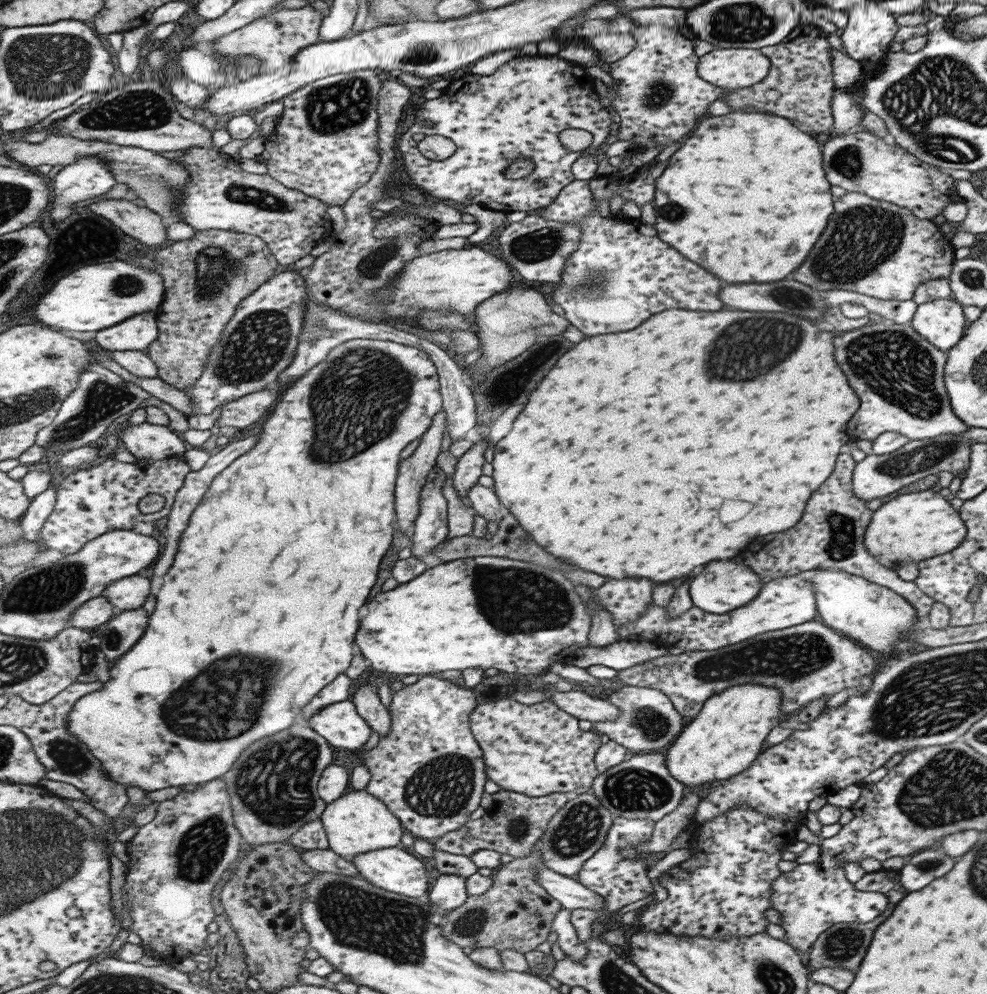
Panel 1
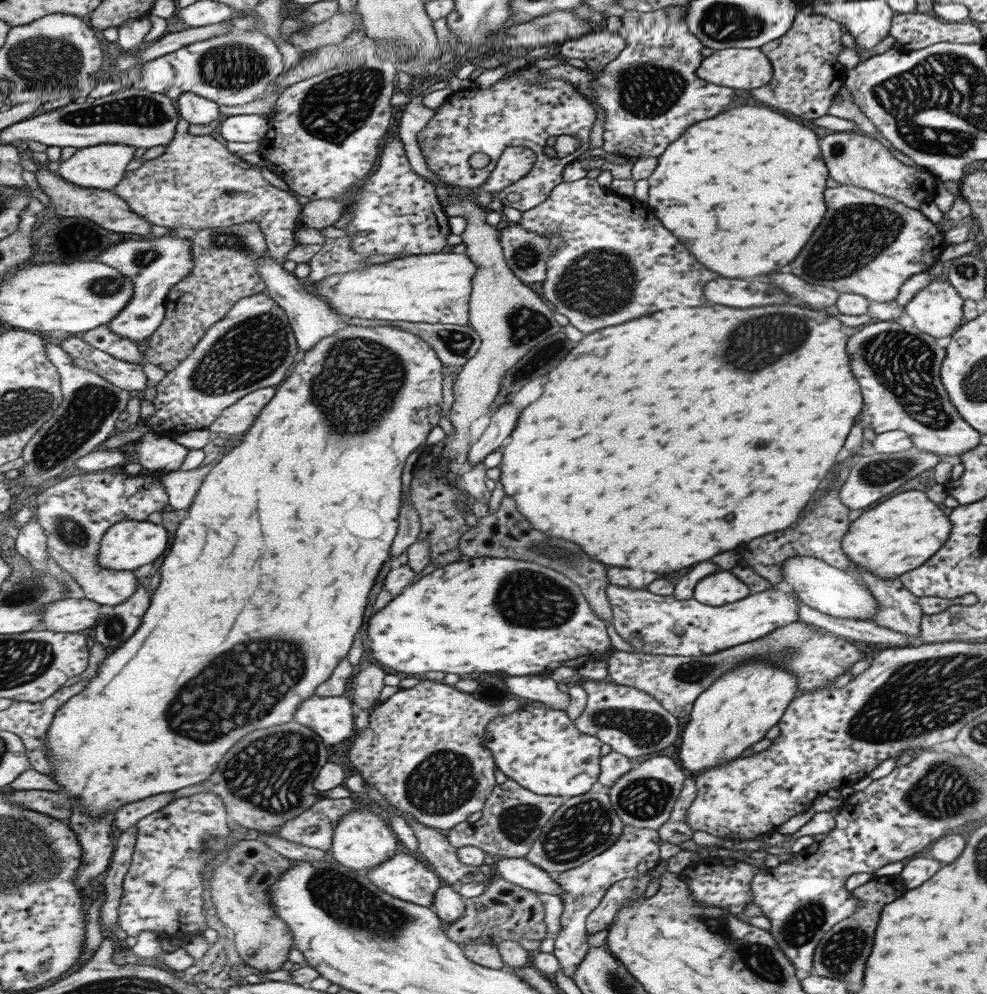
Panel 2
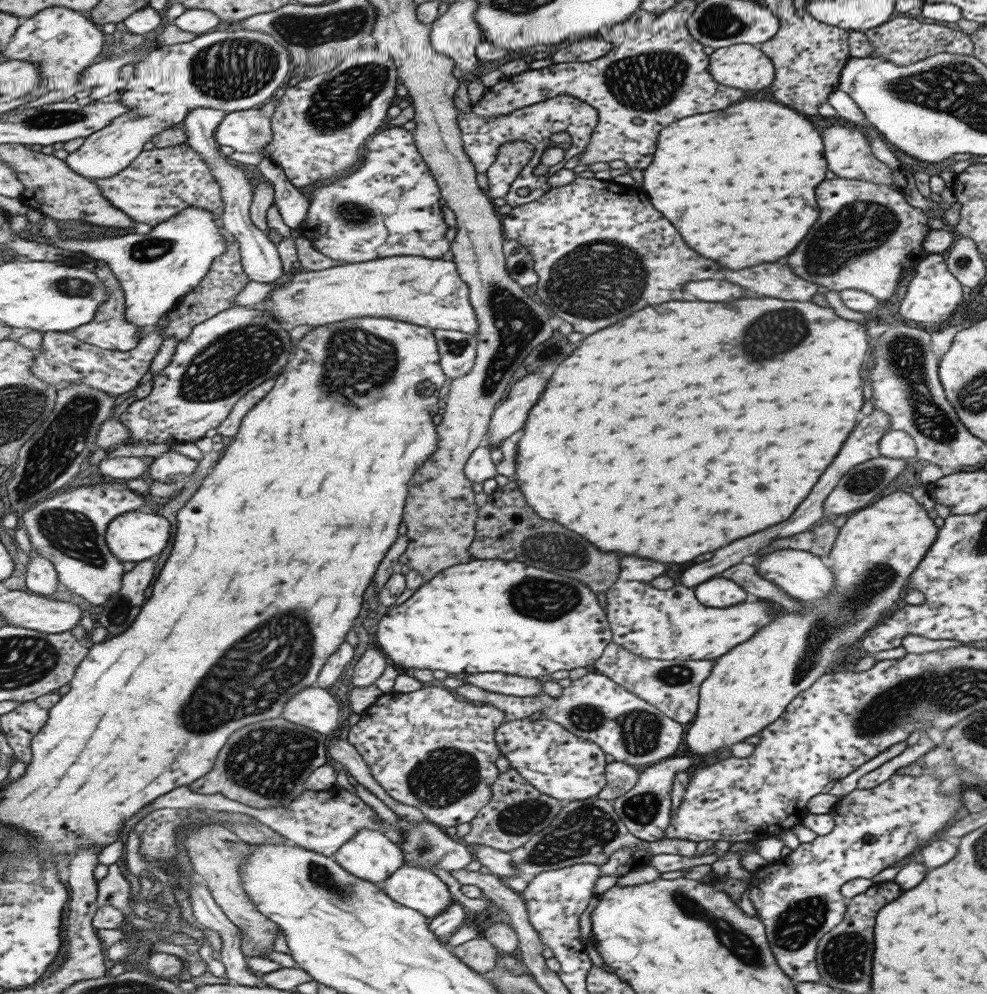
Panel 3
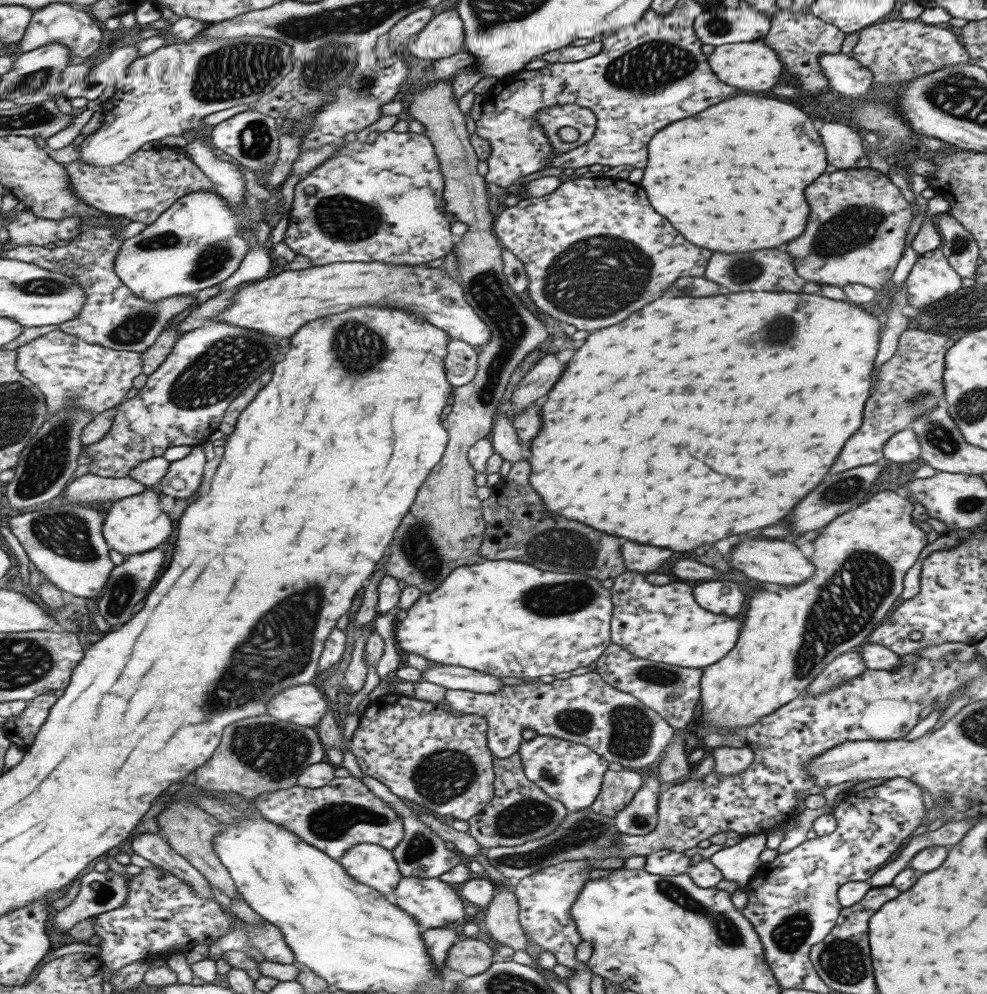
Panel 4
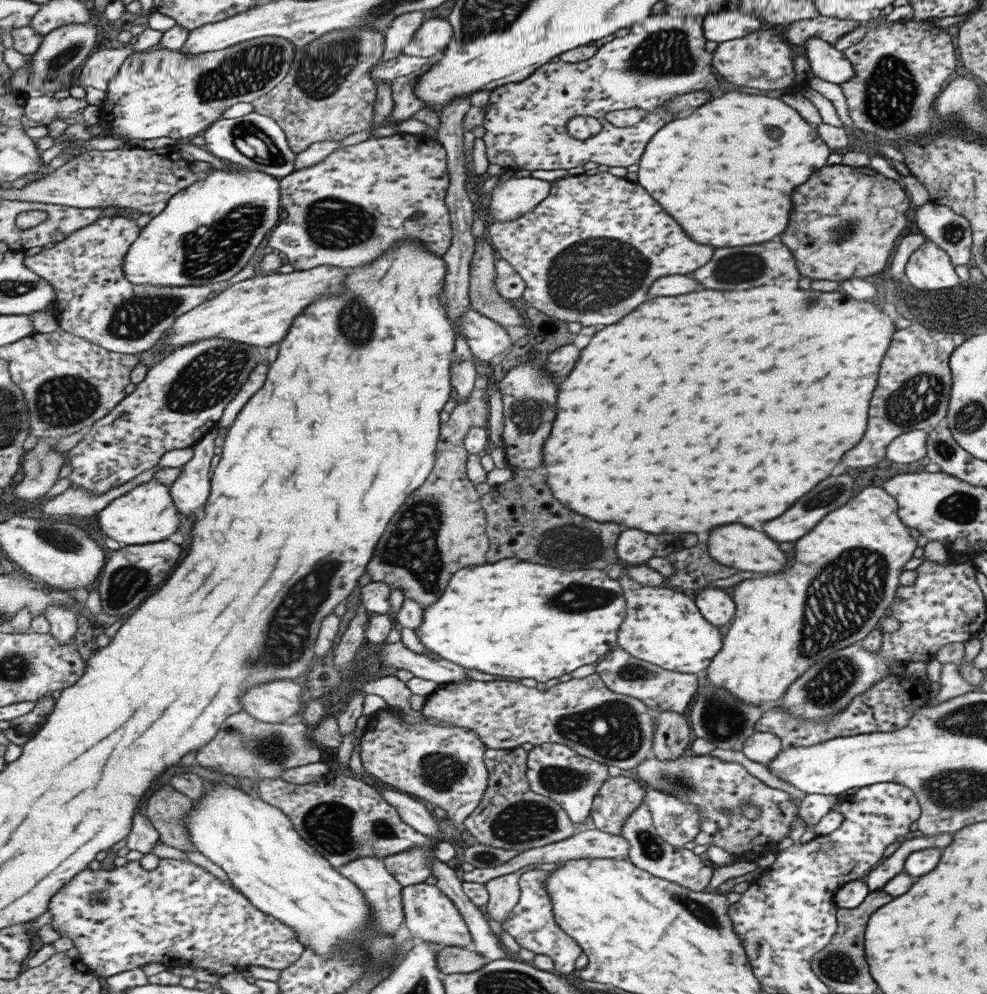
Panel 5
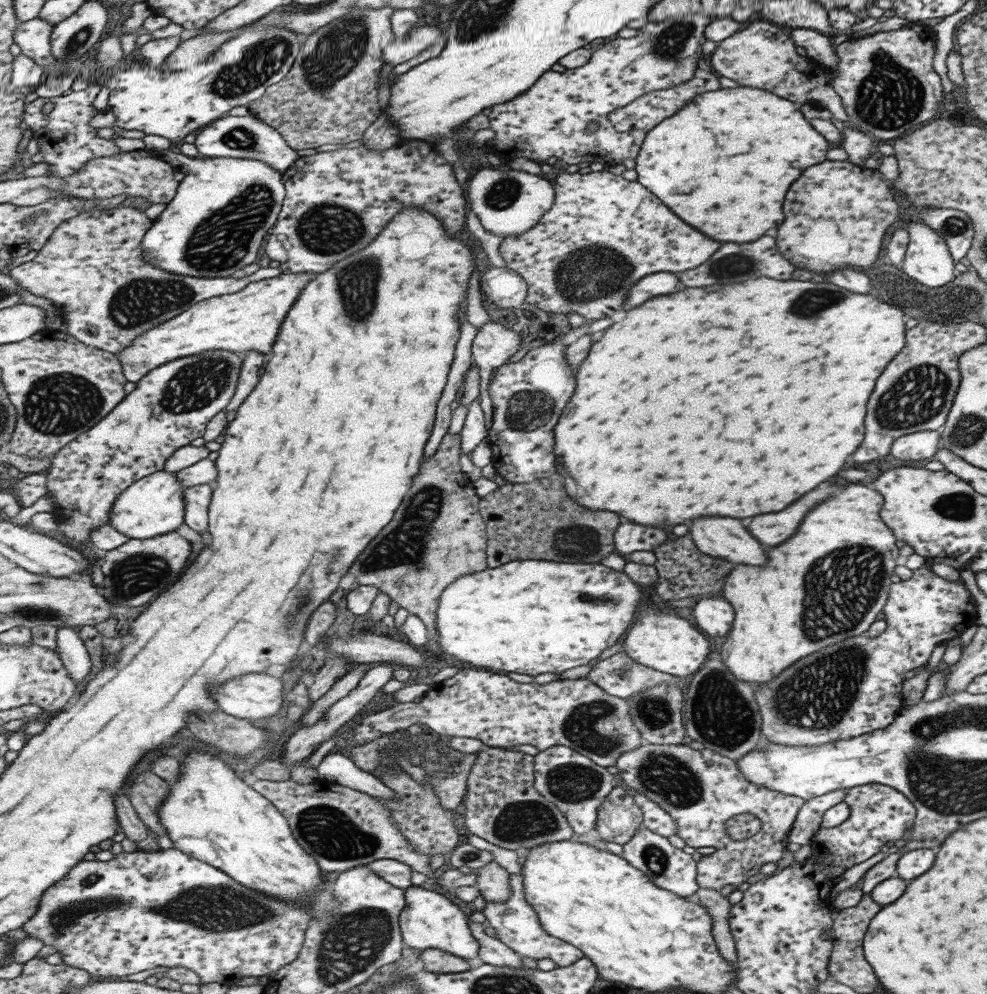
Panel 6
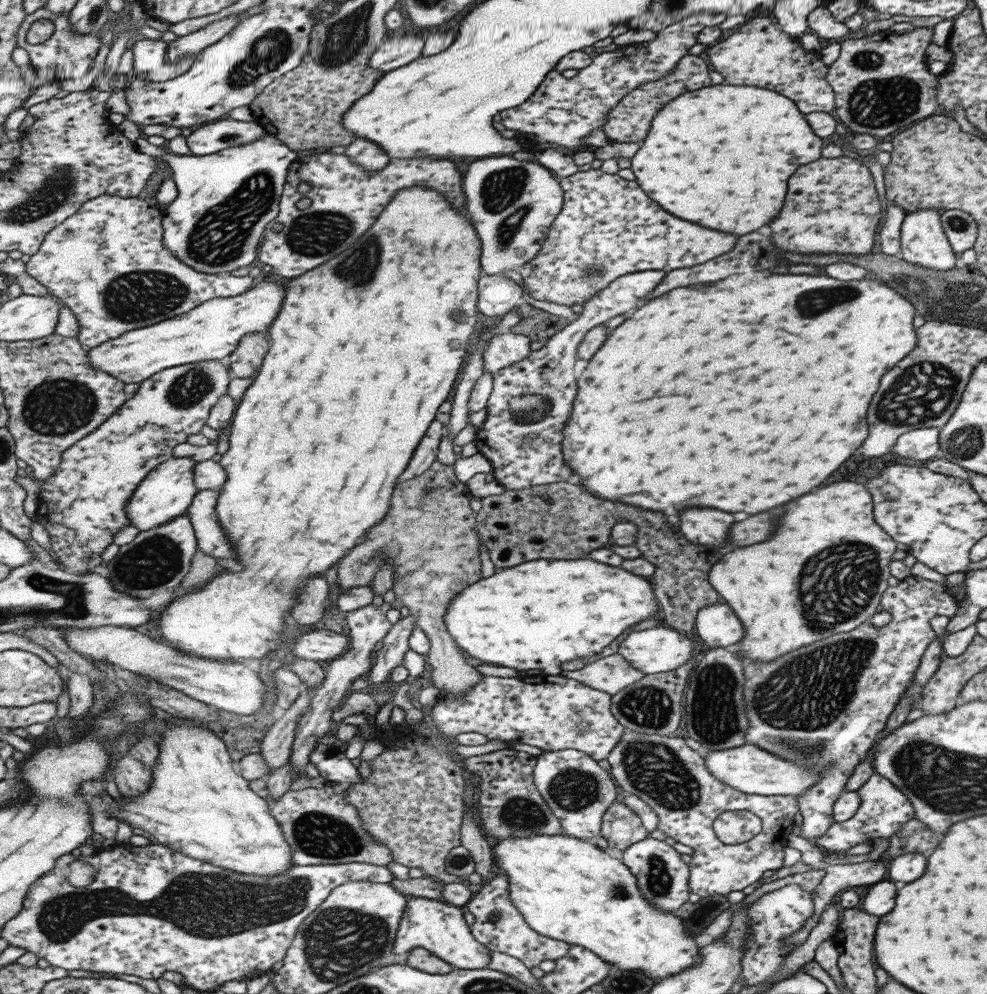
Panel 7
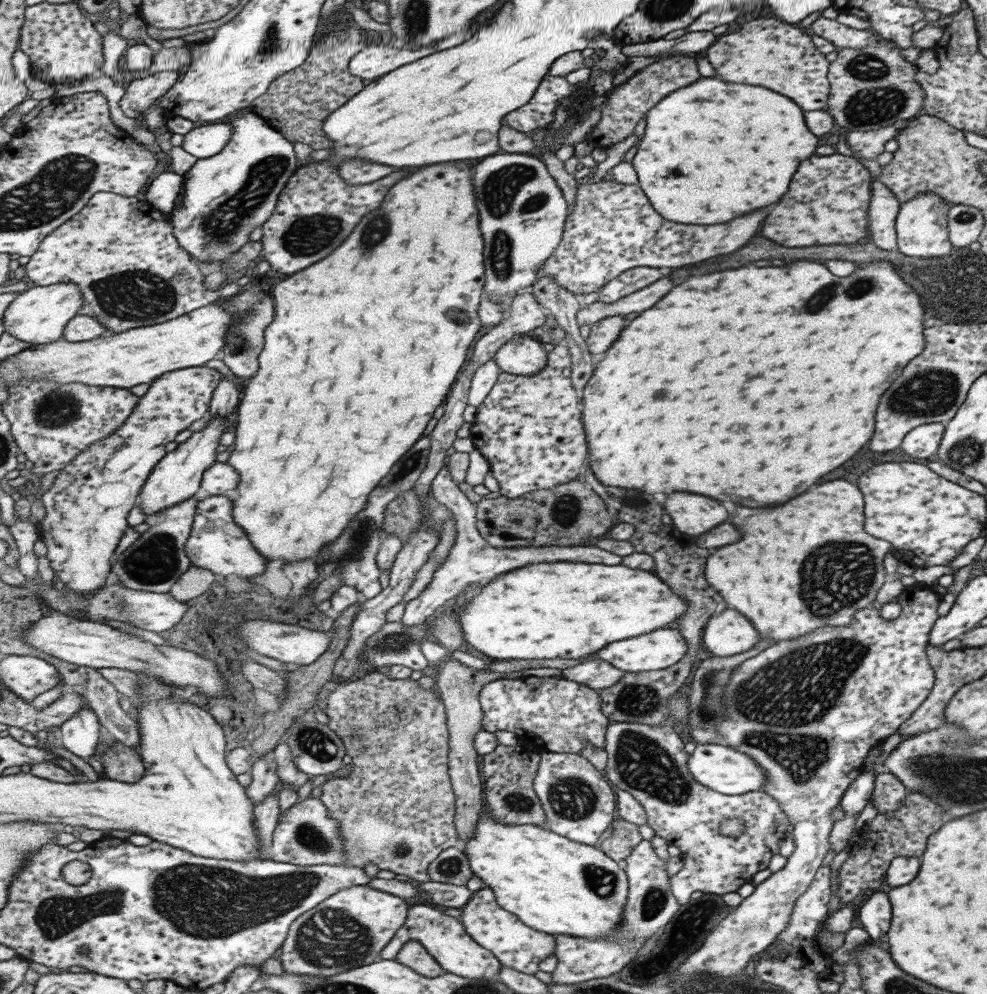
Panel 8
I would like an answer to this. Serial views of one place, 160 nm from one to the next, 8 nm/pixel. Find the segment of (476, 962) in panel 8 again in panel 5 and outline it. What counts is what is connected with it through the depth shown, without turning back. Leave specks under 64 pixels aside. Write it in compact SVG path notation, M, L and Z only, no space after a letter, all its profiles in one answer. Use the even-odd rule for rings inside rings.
M425 882L404 887L404 920L411 936L445 947L472 947L474 940L468 924L457 905L436 884Z

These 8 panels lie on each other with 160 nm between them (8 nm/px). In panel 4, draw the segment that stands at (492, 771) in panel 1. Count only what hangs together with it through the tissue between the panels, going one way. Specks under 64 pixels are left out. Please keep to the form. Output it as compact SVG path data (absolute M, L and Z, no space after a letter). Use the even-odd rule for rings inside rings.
M537 735L529 741L522 741L519 753L524 770L529 780L547 793L553 800L560 801L568 812L577 812L590 807L600 794L603 774L608 770L608 763L589 750L584 744Z

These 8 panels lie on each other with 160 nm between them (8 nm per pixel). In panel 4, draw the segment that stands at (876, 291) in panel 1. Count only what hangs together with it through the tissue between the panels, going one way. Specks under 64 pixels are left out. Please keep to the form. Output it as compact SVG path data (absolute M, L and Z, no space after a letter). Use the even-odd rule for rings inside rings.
M861 167L855 169L825 172L805 188L805 200L809 204L809 216L801 236L787 244L787 252L793 256L797 276L807 282L820 285L845 287L847 284L861 284L871 290L882 290L891 278L897 260L904 250L905 237L913 216L911 204L900 188L891 182L887 174Z

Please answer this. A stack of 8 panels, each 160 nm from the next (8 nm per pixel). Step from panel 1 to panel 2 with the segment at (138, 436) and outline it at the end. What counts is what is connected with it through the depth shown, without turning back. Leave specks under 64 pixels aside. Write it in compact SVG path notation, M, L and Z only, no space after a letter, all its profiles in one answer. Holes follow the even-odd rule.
M149 430L133 445L138 454L138 462L150 472L164 472L169 474L181 470L181 466L188 457L189 449L173 437L163 436Z

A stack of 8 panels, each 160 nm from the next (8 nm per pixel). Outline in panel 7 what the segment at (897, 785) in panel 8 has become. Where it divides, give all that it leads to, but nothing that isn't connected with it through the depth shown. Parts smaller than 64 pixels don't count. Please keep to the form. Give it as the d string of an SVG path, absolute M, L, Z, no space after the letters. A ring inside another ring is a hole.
M879 774L869 776L857 792L860 794L860 803L855 814L843 822L830 824L827 831L821 837L817 837L815 844L821 851L839 854L851 846L872 843L878 838L889 840L914 816L913 807L905 795L893 783Z

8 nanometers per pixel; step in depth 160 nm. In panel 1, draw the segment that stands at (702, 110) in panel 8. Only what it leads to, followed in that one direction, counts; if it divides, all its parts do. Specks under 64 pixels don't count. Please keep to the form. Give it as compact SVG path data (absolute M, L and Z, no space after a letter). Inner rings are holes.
M731 111L725 116L711 116L696 124L691 136L681 141L681 148L677 148L668 158L669 164L665 170L654 180L654 195L652 200L652 208L654 210L655 231L659 240L665 240L667 246L675 248L677 252L681 252L685 258L689 258L691 262L699 264L701 268L705 268L707 272L715 274L719 280L727 280L727 282L773 282L773 280L781 280L785 274L789 274L791 270L795 270L803 258L807 256L807 252L811 250L811 246L815 244L815 238L819 238L819 234L823 232L827 218L833 212L833 200L829 194L829 182L825 180L825 174L821 170L821 152L819 152L819 144L811 136L799 132L789 120L779 118L779 116L769 116L769 113L759 113L752 111L751 114L746 111Z

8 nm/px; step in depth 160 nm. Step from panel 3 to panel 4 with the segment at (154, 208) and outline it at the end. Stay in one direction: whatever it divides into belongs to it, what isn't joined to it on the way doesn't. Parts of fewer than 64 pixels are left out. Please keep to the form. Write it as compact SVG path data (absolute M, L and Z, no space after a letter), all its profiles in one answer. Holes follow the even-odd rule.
M157 147L149 150L135 151L127 160L113 166L98 167L78 161L66 165L72 190L87 204L94 206L109 215L125 217L135 222L143 222L146 226L155 224L164 212L171 208L180 198L199 191L213 191L214 182L201 170L201 167L190 158L183 149Z

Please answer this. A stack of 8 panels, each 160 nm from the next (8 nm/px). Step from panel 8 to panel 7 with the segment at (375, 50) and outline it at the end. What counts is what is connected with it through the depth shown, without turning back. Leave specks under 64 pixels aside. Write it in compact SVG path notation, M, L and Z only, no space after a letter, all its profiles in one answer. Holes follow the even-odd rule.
M401 28L389 29L387 42L371 55L370 64L373 69L384 71L386 74L423 58L424 48L423 37L405 35Z

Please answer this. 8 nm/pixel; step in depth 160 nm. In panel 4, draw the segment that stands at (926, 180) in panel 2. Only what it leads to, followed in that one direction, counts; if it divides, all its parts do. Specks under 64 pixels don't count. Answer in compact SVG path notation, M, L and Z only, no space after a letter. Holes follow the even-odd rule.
M826 122L818 132L831 166L835 166L836 170L856 168L857 159L864 156L862 138L856 127Z

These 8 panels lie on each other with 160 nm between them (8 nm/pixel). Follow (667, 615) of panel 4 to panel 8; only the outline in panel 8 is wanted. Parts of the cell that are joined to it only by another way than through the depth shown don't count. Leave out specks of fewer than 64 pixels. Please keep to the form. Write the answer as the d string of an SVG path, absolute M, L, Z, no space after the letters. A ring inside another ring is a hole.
M661 627L647 634L635 636L635 638L617 640L613 644L607 644L605 648L601 648L601 652L597 652L596 658L601 658L601 660L624 672L665 671L667 667L679 662L687 651L687 641L677 629Z

